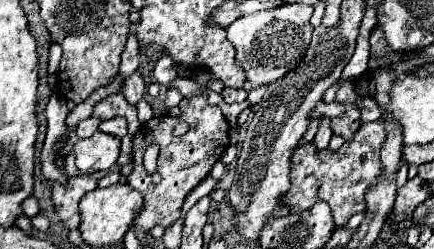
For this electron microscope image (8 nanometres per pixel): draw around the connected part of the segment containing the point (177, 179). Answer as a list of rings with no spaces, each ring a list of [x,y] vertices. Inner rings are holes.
[[[206,94],[194,96],[190,100],[188,98],[182,100],[180,108],[182,108],[180,120],[190,124],[190,130],[184,136],[176,138],[172,134],[172,128],[176,122],[174,116],[154,116],[150,122],[146,122],[138,128],[138,132],[134,134],[134,140],[132,140],[134,170],[128,176],[128,184],[144,196],[146,210],[136,220],[136,226],[142,230],[150,230],[154,226],[170,228],[180,218],[184,198],[190,194],[190,190],[194,186],[198,186],[210,174],[212,166],[216,164],[216,160],[224,154],[224,150],[230,144],[230,126],[226,122],[220,106],[208,104]],[[150,144],[160,146],[160,156],[158,156],[158,166],[156,166],[156,174],[160,176],[160,182],[154,182],[154,174],[146,172],[144,164],[142,164],[142,156]]]

